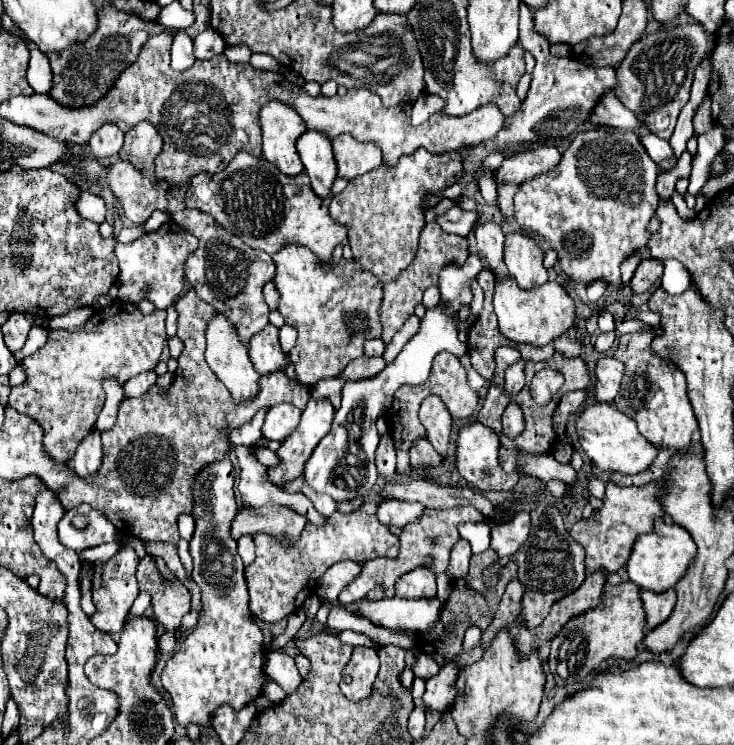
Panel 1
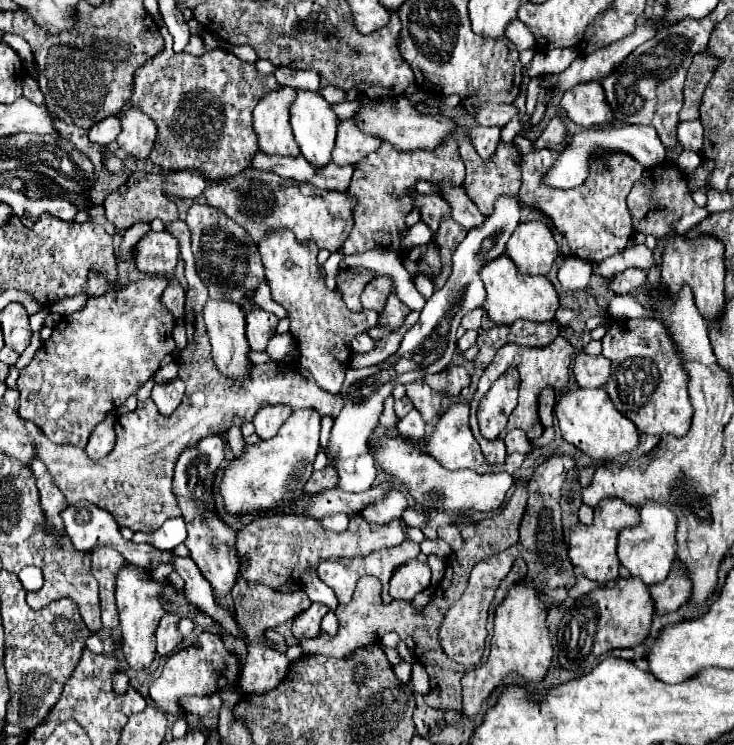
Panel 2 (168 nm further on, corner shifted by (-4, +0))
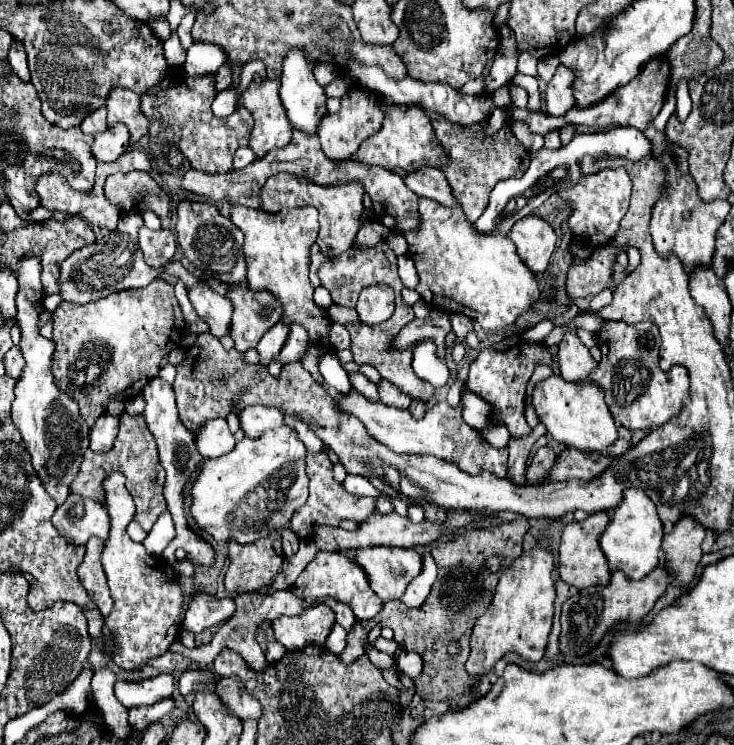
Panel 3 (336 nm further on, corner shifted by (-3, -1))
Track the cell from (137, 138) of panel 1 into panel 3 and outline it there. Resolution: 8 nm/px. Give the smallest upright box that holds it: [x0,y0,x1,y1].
[105,88,149,144]

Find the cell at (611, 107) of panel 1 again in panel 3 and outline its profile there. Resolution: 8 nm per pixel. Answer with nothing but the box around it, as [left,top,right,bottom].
[545,66,575,116]

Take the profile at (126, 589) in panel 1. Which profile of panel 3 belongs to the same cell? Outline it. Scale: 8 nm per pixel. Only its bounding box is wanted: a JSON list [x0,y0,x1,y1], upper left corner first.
[79,538,113,616]

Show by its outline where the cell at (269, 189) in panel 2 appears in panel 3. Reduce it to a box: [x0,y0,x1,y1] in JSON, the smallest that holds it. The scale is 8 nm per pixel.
[259,174,363,256]

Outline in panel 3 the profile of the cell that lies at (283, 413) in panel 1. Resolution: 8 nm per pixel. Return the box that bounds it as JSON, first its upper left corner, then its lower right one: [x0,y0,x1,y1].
[239,406,283,438]

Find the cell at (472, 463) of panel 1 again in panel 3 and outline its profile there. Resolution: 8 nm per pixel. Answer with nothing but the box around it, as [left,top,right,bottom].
[339,390,507,474]

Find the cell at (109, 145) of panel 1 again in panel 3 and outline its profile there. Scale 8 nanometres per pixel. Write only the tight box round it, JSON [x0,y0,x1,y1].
[81,108,107,136]

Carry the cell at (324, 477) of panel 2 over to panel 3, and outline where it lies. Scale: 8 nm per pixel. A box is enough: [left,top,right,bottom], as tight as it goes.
[291,452,375,536]

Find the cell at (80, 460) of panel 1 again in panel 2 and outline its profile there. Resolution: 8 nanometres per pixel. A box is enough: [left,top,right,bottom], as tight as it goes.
[86,415,114,459]

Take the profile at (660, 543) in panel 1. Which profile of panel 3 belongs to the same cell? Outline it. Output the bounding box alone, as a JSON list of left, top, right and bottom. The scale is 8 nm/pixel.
[601,488,663,580]

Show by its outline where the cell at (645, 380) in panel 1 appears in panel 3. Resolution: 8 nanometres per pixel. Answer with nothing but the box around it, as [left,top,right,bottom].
[589,322,689,430]

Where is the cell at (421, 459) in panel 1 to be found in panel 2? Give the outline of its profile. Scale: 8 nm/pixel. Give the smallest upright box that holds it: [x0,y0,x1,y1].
[398,409,426,439]

